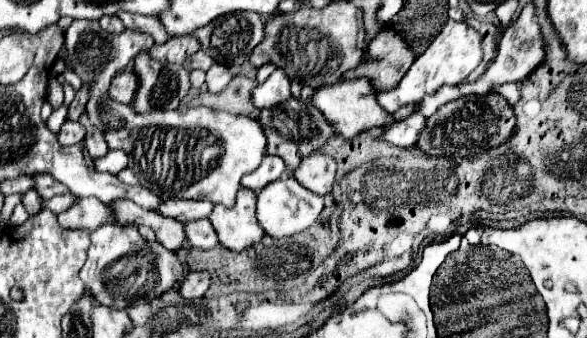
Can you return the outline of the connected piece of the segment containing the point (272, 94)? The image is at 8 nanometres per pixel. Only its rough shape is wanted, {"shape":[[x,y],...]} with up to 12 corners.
{"shape":[[277,68],[253,94],[253,104],[273,108],[285,102],[289,78]]}

